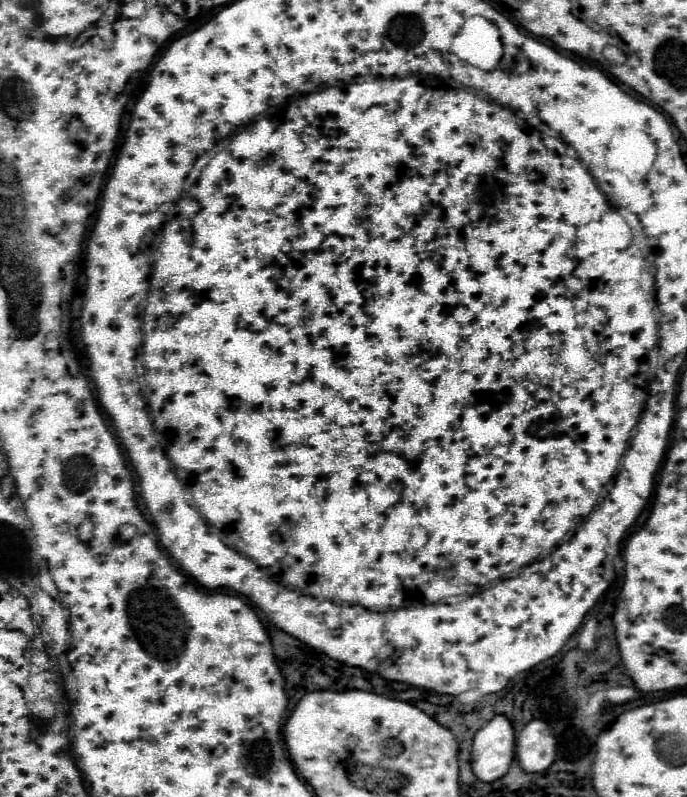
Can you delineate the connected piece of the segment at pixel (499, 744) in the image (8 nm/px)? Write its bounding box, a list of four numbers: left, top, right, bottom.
[471,715,515,781]

